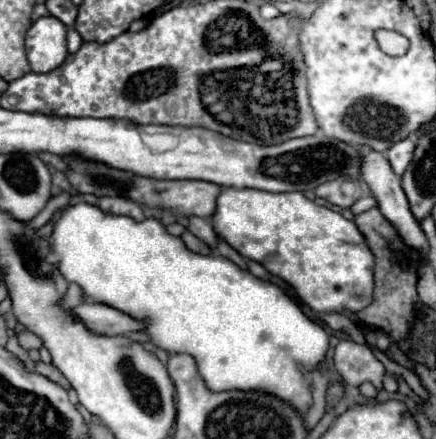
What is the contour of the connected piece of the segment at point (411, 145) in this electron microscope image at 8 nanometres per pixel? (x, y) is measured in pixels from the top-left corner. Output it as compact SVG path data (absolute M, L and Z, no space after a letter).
M401 140L401 142L397 142L393 148L389 148L387 150L387 160L389 160L389 164L391 164L391 168L395 170L395 174L403 174L405 172L405 168L409 166L409 162L413 160L413 150L415 150L415 146L417 146L417 142L415 140Z

